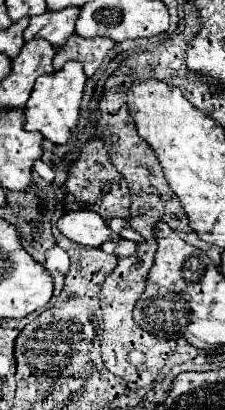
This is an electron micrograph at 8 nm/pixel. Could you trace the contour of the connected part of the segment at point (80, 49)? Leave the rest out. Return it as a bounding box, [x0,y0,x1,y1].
[53,35,115,77]

